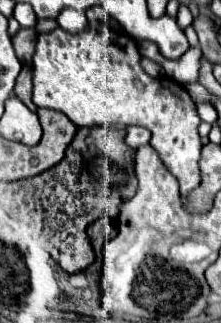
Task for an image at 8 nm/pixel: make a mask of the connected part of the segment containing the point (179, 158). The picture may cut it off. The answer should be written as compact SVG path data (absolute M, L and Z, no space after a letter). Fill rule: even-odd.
M109 26L87 28L87 30L81 32L81 34L69 34L69 32L61 30L61 28L55 28L55 30L51 30L51 32L39 34L39 36L37 36L37 48L35 48L35 54L33 54L33 102L35 102L37 108L61 110L71 122L75 122L77 128L81 128L81 126L119 126L119 128L123 128L123 126L131 126L131 124L149 128L149 130L151 130L151 146L159 152L159 158L163 160L163 164L167 166L167 170L171 170L173 176L179 180L179 186L181 186L181 202L183 202L183 206L185 206L185 204L189 202L187 196L189 196L195 188L201 186L201 172L199 172L199 166L197 166L197 162L201 160L201 140L199 140L197 126L199 126L201 120L199 120L199 116L197 116L197 106L195 106L195 102L191 100L189 92L187 92L183 86L179 86L179 84L167 86L165 82L161 82L161 80L157 80L157 78L147 76L147 74L143 72L139 60L141 60L141 54L139 54L139 50L137 50L135 40L133 40L127 32L117 32L117 30L111 30Z

